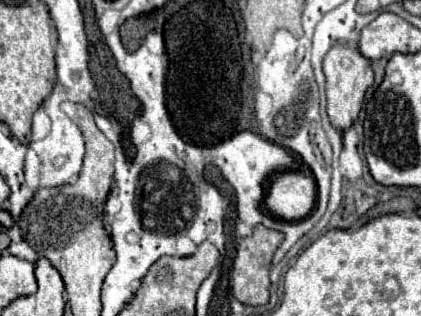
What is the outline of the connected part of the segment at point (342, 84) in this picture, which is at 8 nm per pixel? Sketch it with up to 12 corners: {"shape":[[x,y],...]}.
{"shape":[[355,45],[325,55],[327,117],[343,133],[373,85]]}

